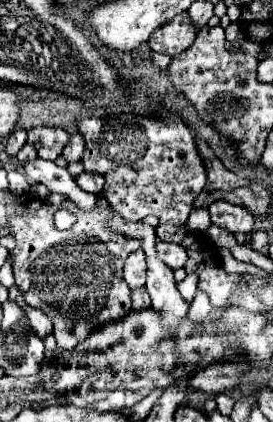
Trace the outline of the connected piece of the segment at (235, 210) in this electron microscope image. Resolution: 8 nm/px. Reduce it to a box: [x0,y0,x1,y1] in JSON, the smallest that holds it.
[208,200,256,234]

